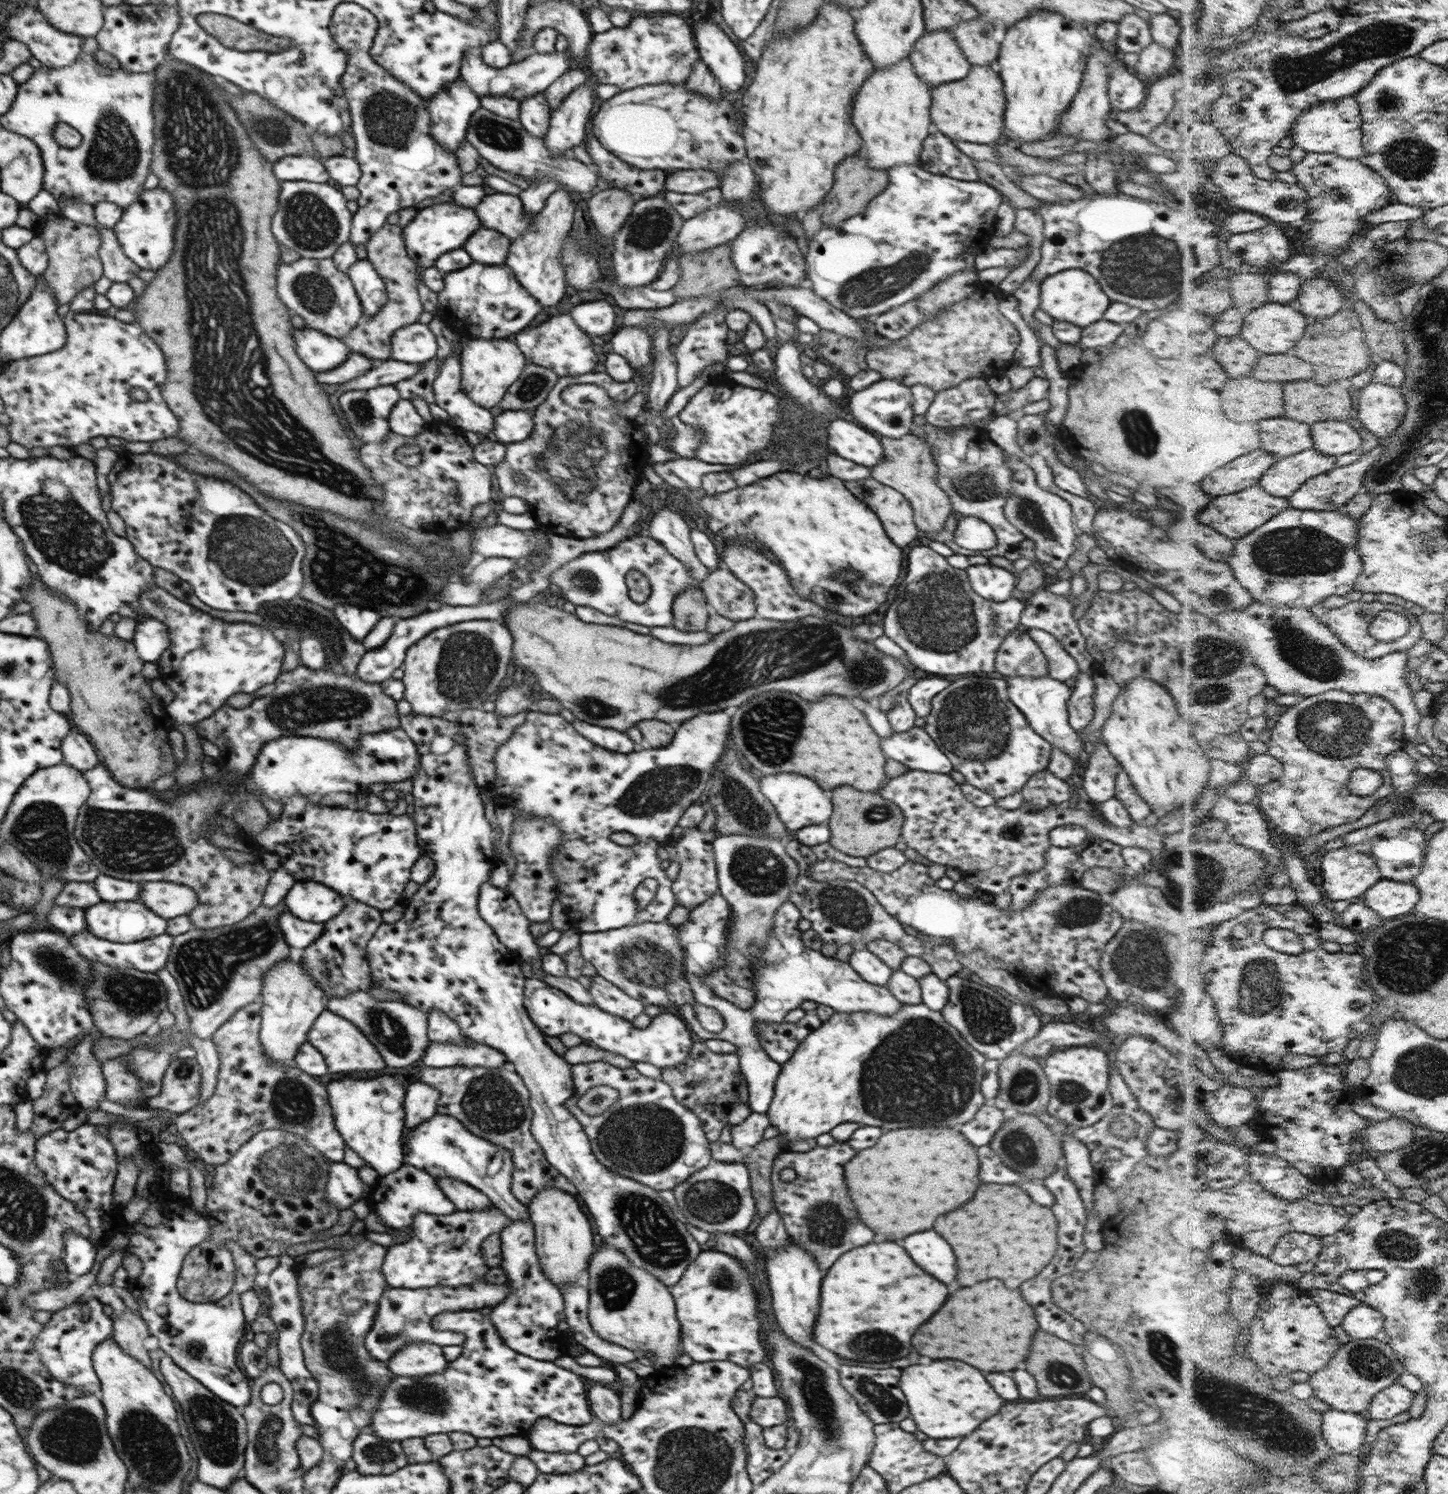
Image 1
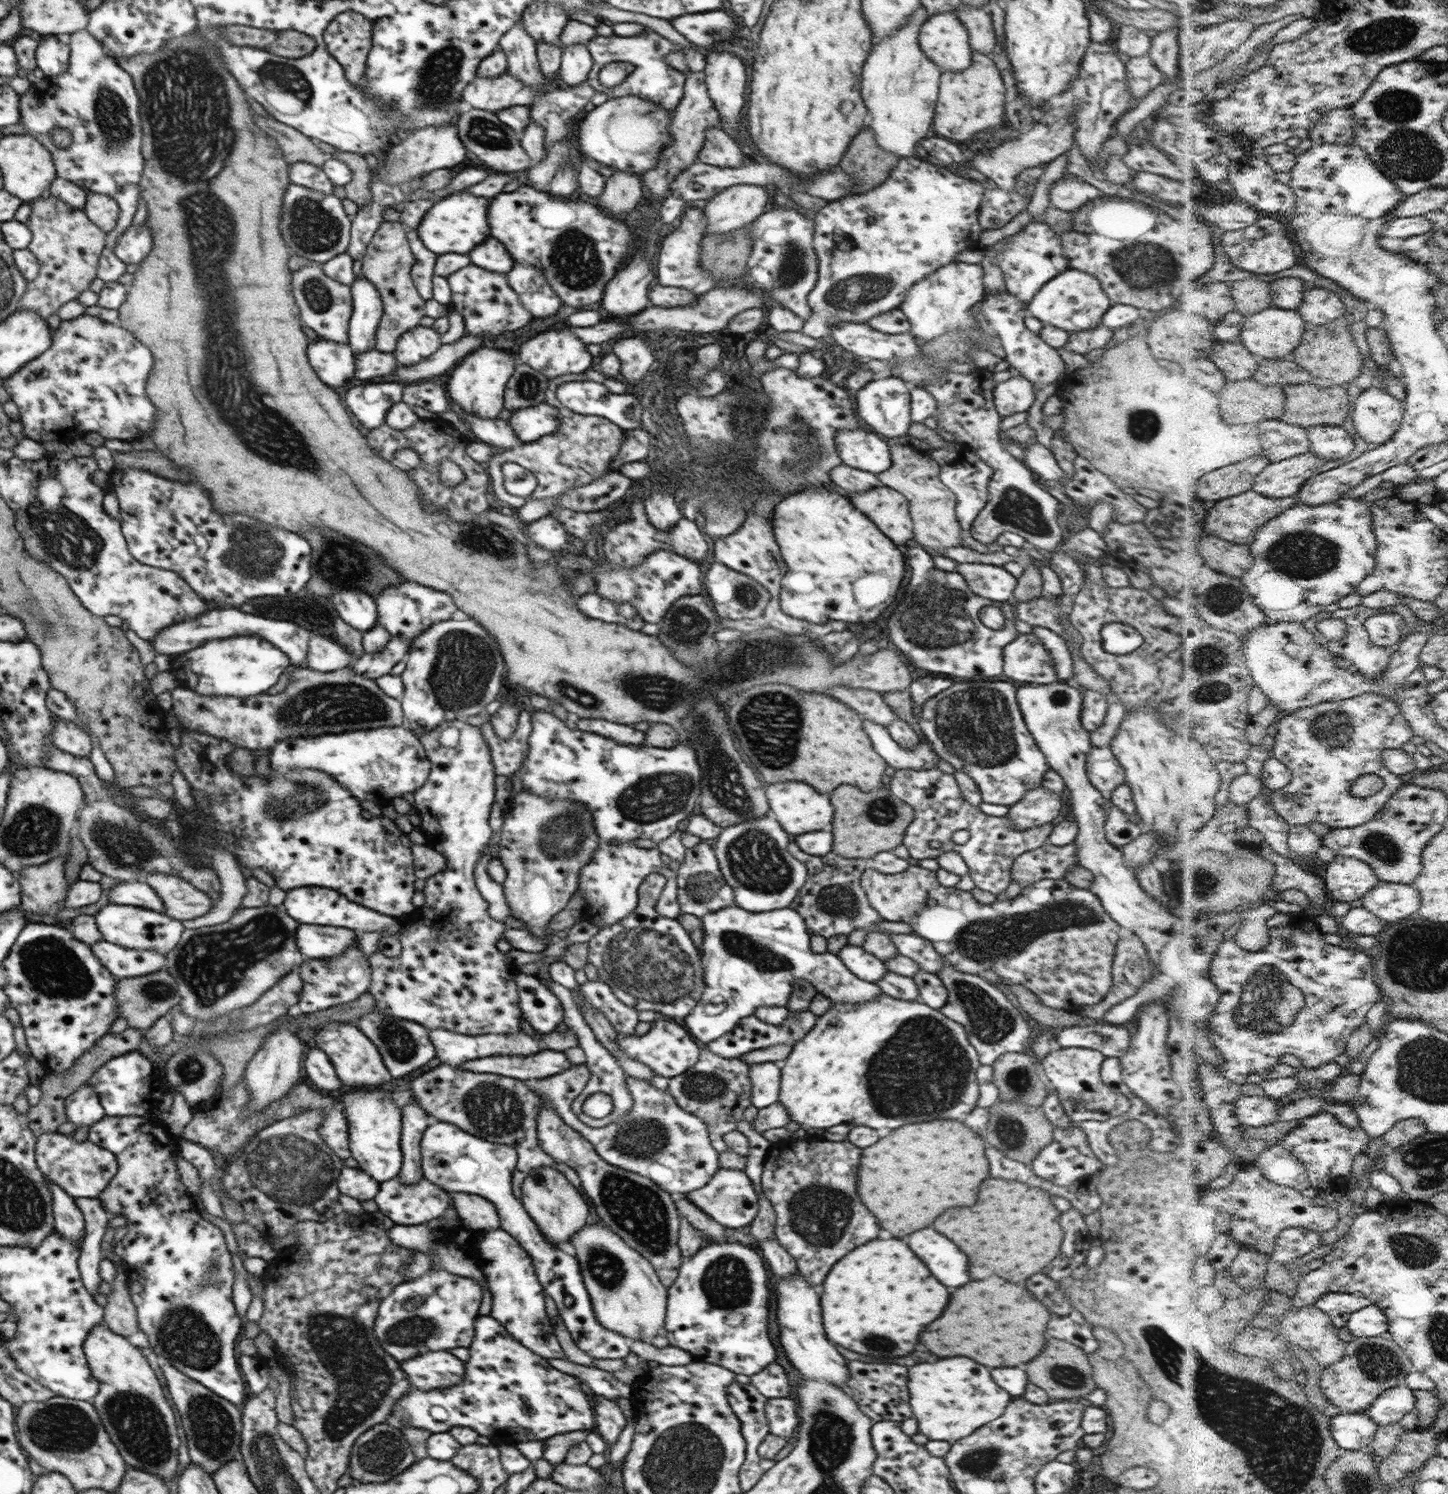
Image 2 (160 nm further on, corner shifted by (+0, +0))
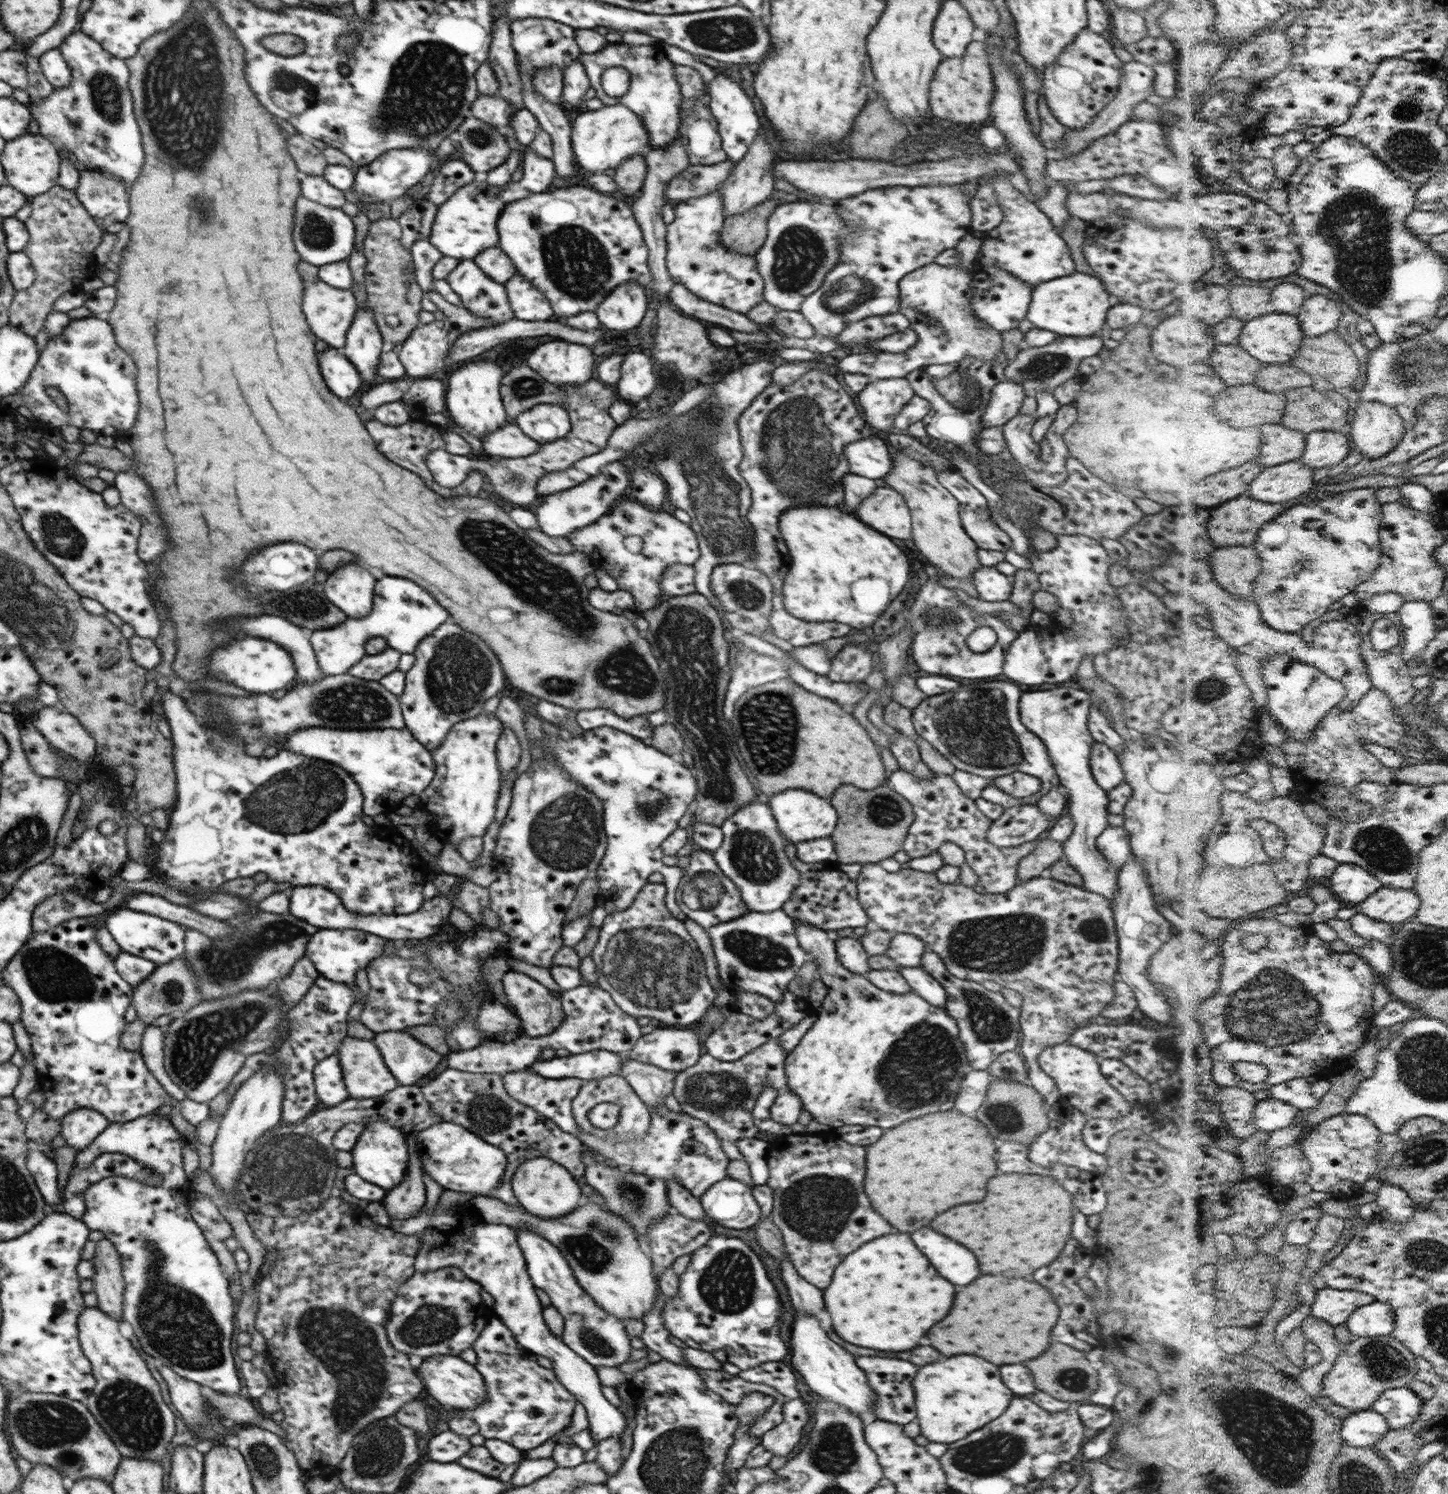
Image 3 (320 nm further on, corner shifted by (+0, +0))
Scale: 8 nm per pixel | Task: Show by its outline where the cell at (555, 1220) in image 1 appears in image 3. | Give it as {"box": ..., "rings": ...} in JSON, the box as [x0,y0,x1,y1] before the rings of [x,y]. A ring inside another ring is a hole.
{"box":[510,1157,580,1219],"rings":[[[543,1157],[525,1160],[513,1171],[510,1185],[517,1205],[535,1217],[548,1219],[563,1216],[575,1209],[577,1202],[579,1202],[580,1190],[575,1178],[559,1164]]]}

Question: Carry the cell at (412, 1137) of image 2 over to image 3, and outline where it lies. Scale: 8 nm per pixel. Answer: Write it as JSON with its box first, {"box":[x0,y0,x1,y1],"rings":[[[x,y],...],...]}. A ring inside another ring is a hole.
{"box":[382,1133,425,1224],"rings":[[[405,1133],[408,1148],[406,1175],[403,1180],[386,1191],[382,1198],[382,1207],[393,1224],[399,1220],[412,1220],[425,1202],[423,1181],[421,1181],[421,1160],[416,1152],[415,1133]]]}

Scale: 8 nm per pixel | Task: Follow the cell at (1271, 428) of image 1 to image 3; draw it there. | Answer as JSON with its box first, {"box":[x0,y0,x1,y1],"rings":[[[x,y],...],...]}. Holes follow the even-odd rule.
{"box":[1257,423,1308,468],"rings":[[[1282,423],[1263,424],[1261,430],[1261,454],[1257,460],[1264,468],[1301,459],[1308,448],[1305,434],[1289,429]]]}

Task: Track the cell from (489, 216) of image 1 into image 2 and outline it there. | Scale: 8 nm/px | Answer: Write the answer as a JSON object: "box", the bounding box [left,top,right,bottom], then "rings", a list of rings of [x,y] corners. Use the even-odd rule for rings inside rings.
{"box":[488,184,636,308],"rings":[[[521,184],[514,191],[501,192],[488,202],[489,234],[499,240],[514,262],[524,262],[540,270],[544,279],[551,286],[555,286],[553,290],[561,298],[560,304],[565,306],[577,308],[589,304],[587,308],[596,307],[595,304],[599,304],[599,298],[609,279],[616,275],[636,248],[633,234],[621,217],[608,215],[595,204],[580,199],[553,198],[549,193],[537,192],[533,187]]]}

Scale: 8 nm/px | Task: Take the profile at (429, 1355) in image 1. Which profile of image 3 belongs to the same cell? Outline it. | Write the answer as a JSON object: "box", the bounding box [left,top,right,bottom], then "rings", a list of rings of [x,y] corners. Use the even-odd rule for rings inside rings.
{"box":[414,1354,485,1410],"rings":[[[437,1354],[421,1362],[414,1373],[421,1380],[422,1390],[430,1397],[430,1401],[449,1408],[464,1408],[473,1410],[485,1401],[485,1386],[483,1378],[473,1365],[464,1362],[458,1356]]]}

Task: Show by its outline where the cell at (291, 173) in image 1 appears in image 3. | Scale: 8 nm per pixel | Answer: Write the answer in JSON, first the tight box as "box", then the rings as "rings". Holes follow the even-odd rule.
{"box":[299,174,345,208],"rings":[[[309,174],[309,176],[303,176],[299,188],[301,188],[301,196],[321,206],[340,208],[345,204],[343,191],[331,186],[322,175],[313,176]]]}

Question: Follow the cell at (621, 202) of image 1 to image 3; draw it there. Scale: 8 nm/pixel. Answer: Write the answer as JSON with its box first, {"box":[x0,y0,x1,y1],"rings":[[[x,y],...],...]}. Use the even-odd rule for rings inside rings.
{"box":[612,155,646,197],"rings":[[[635,155],[621,161],[614,171],[612,179],[616,182],[616,190],[621,192],[624,197],[630,197],[642,188],[646,175],[646,162],[641,155]]]}

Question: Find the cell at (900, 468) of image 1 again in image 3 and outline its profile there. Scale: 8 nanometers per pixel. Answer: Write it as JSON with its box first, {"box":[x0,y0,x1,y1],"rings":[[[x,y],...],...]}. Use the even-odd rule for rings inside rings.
{"box":[885,451,980,580],"rings":[[[897,451],[891,472],[885,476],[885,484],[903,496],[910,514],[910,540],[928,564],[932,564],[940,576],[969,580],[980,567],[975,555],[976,545],[961,526],[957,499],[936,480],[936,473],[929,465]]]}

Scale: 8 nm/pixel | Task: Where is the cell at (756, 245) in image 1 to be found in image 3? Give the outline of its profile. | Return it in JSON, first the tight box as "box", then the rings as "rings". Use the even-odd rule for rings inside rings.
{"box":[756,202,852,311],"rings":[[[789,202],[778,205],[766,222],[767,234],[763,244],[756,250],[756,269],[764,282],[763,298],[779,311],[798,311],[801,302],[823,282],[825,274],[838,263],[838,244],[852,228],[835,211],[835,205]]]}

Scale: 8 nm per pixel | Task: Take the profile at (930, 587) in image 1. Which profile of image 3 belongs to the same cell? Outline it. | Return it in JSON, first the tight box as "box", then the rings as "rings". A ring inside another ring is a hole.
{"box":[906,575,1018,678],"rings":[[[937,575],[928,578],[921,587],[911,604],[906,623],[912,627],[910,656],[912,669],[917,669],[922,674],[941,674],[942,677],[951,678],[993,678],[1001,676],[1004,654],[1018,632],[1011,629],[1000,614],[984,613],[972,615],[971,611],[961,605],[953,595],[951,589],[941,587]],[[989,626],[996,634],[996,641],[987,652],[973,652],[966,645],[966,638],[975,628]]]}

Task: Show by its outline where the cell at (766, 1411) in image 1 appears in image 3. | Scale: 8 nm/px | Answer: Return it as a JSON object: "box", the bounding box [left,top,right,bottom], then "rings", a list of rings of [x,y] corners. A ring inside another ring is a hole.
{"box":[759,1397,811,1456],"rings":[[[799,1397],[786,1400],[781,1412],[781,1423],[767,1430],[759,1439],[761,1447],[773,1456],[787,1456],[801,1440],[801,1430],[811,1418],[807,1405]]]}

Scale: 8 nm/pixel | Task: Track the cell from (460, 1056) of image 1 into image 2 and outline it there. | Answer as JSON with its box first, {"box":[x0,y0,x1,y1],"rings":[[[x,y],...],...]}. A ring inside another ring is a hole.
{"box":[459,1050,572,1081],"rings":[[[542,1050],[529,1056],[509,1054],[486,1056],[468,1060],[459,1066],[459,1068],[471,1072],[495,1073],[523,1081],[529,1080],[529,1078],[544,1079],[571,1067],[572,1064],[562,1052],[553,1050]]]}

